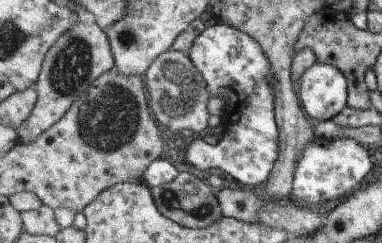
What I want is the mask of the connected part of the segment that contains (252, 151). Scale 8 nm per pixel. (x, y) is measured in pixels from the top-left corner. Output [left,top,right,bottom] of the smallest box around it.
[183,24,278,189]

